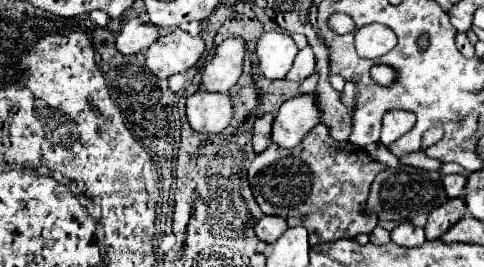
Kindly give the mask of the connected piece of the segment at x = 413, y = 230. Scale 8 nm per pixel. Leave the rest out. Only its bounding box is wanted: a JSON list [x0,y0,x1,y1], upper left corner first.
[391,223,425,247]

